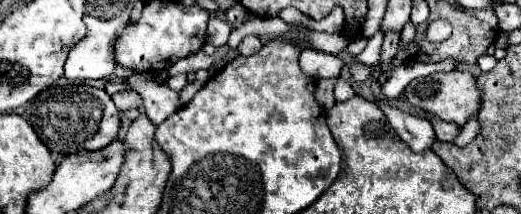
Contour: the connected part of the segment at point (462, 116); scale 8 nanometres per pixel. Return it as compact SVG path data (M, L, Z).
M461 70L435 72L427 78L413 80L405 90L405 98L411 106L431 112L445 122L455 122L459 128L463 128L465 122L471 116L477 116L481 110L481 90L477 88L477 80L473 78L471 72L461 72Z

